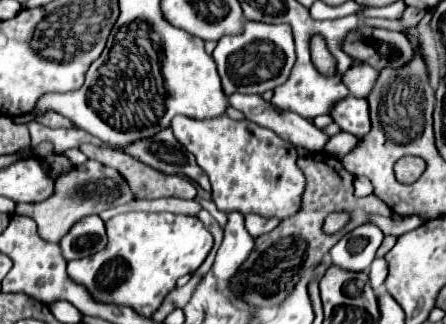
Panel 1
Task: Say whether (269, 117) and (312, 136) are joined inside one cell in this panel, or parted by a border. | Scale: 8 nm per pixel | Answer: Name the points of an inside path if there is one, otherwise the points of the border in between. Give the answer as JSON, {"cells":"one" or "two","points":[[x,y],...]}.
{"cells":"one","points":[[291,128]]}

